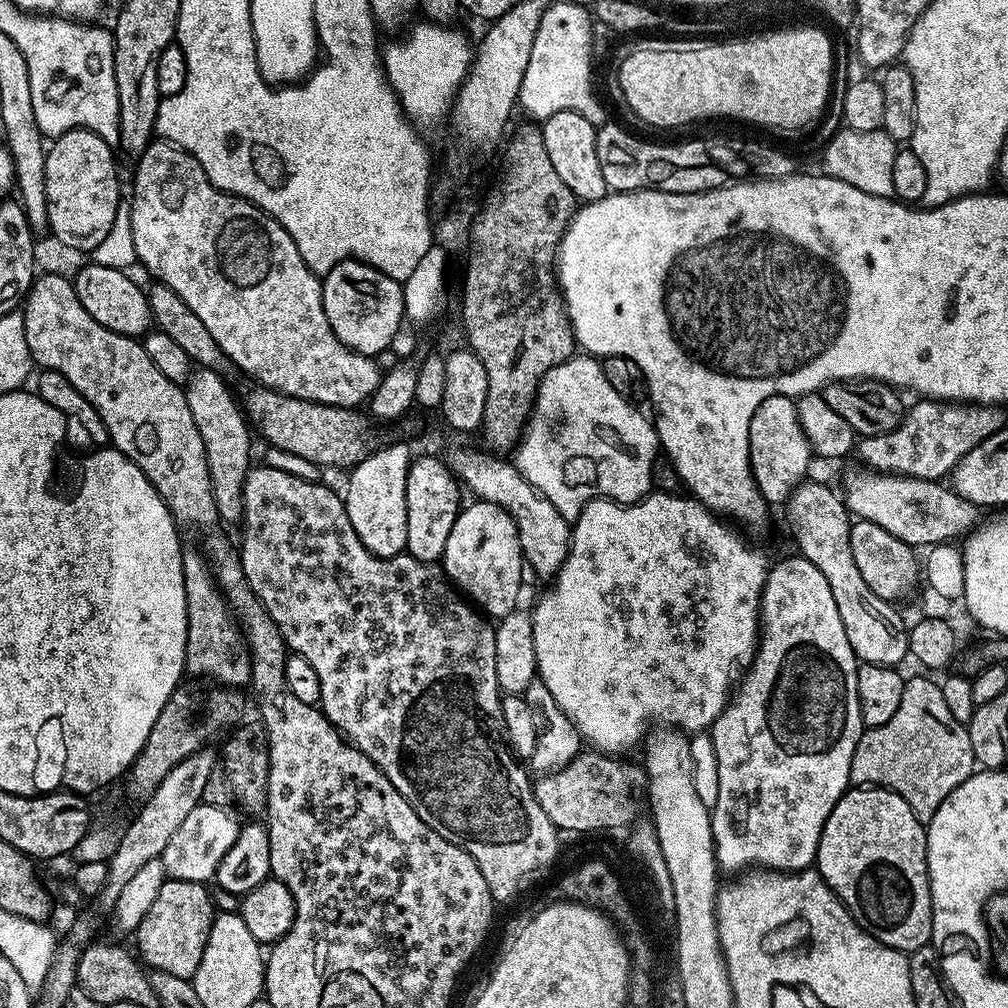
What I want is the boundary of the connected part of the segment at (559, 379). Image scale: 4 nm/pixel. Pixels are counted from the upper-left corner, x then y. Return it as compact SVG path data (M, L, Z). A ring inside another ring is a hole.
M574 354L540 378L532 413L514 449L514 463L562 518L574 522L580 511L597 498L635 504L653 491L652 463L656 460L656 452L658 456L656 425L632 404L635 403L629 397L618 394L618 390L606 382L603 363L591 354Z

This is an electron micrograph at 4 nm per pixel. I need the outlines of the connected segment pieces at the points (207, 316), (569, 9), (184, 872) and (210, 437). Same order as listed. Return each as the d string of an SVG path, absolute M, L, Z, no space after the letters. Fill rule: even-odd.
M153 139L135 164L137 166L136 174L132 178L130 226L134 226L136 259L141 265L144 263L156 275L155 279L159 283L165 284L190 306L194 314L198 316L199 321L214 336L214 341L229 357L233 365L239 370L241 368L246 375L253 376L253 381L259 382L267 388L272 388L274 391L284 392L286 395L297 396L300 399L346 408L356 408L367 402L378 386L382 375L381 368L373 357L363 356L360 352L355 352L353 348L347 348L334 334L334 330L326 318L321 277L316 276L306 266L294 238L290 238L288 231L273 216L266 215L255 204L248 200L241 200L240 197L232 195L231 192L222 192L219 188L216 188L210 182L210 178L206 178L206 170L202 170L198 158L194 158L184 148L180 148L168 140Z
M549 3L546 14L542 14L542 22L538 22L538 32L534 34L534 44L530 46L530 60L526 62L526 72L522 74L522 84L518 104L529 112L536 122L549 120L559 112L577 112L586 117L591 124L597 126L605 123L604 108L596 101L592 93L592 21L593 13L588 12L580 4Z
M201 802L197 808L190 810L186 822L178 826L174 838L170 838L166 846L162 857L165 877L195 884L211 881L218 870L218 862L222 862L226 850L234 846L237 831L238 820L231 811Z
M196 366L188 377L188 383L183 385L183 390L186 402L190 406L190 415L194 418L194 426L198 426L198 434L202 434L214 506L225 525L239 525L244 518L244 483L253 463L253 433L250 431L241 401L232 397L227 382L228 380L214 369Z

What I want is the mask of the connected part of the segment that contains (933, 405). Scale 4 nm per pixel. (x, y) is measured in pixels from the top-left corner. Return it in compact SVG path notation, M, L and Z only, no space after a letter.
M927 398L915 402L913 408L911 405L905 411L904 420L897 428L859 441L858 453L872 471L943 481L974 446L1006 426L1005 409L994 404L962 404Z

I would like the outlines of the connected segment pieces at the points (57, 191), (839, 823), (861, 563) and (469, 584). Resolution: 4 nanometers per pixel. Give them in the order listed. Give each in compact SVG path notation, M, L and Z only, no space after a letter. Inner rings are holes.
M75 128L51 141L46 152L47 227L52 228L58 243L88 254L106 238L110 226L114 226L122 200L120 176L112 152L113 145L88 128Z
M852 786L844 793L844 797L830 810L830 818L826 818L826 826L822 830L822 838L818 842L818 850L814 861L815 871L820 873L822 879L831 886L834 894L848 908L848 913L862 925L867 932L878 942L882 942L891 948L897 948L899 952L911 954L917 952L919 948L929 947L932 939L932 891L928 881L928 833L925 825L910 810L906 798L902 798L898 793L892 792L888 788L877 788L875 786Z
M857 518L852 520L850 550L854 554L854 563L858 565L858 571L862 573L866 586L870 586L870 590L874 590L874 594L878 594L878 598L889 602L901 602L900 600L906 599L915 590L916 583L921 583L922 564L919 559L916 561L917 549L911 544L902 542L902 538L894 538L894 534L890 534L890 530L882 529L875 522Z
M481 499L472 503L476 504L470 505L469 508L468 505L461 507L460 512L456 515L454 530L450 530L450 538L446 538L446 550L442 561L445 572L443 575L473 605L478 606L479 611L485 617L501 618L517 609L516 595L522 590L523 585L522 568L525 559L519 546L518 530L514 518L502 506Z

